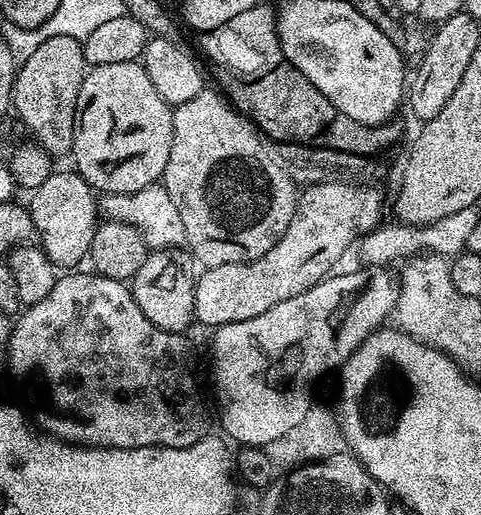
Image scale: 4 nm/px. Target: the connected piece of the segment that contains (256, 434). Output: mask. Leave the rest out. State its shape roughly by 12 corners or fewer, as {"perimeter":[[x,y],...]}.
{"perimeter":[[387,267],[215,329],[218,424],[264,448],[393,315]]}

